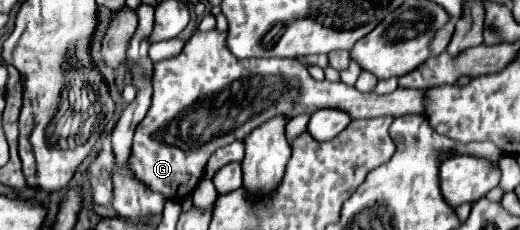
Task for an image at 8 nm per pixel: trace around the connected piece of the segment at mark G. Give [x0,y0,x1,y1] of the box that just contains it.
[130,29,424,201]

